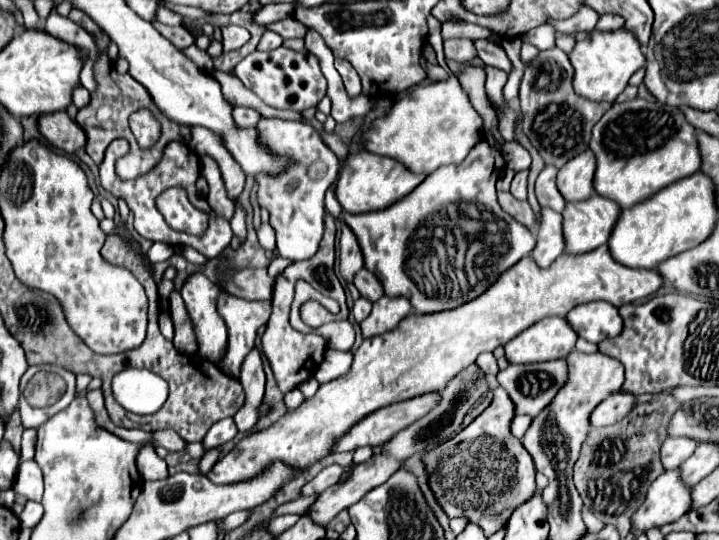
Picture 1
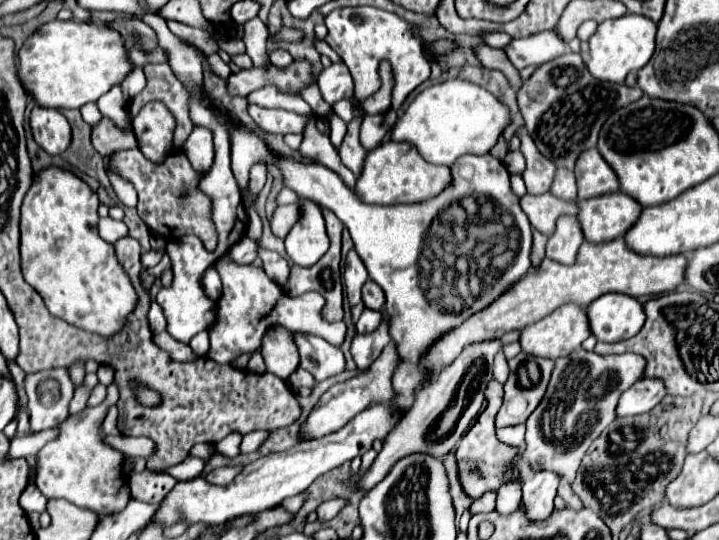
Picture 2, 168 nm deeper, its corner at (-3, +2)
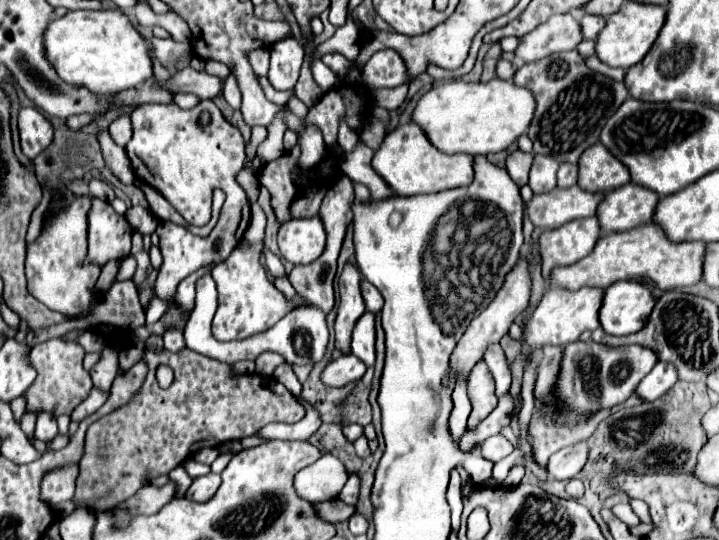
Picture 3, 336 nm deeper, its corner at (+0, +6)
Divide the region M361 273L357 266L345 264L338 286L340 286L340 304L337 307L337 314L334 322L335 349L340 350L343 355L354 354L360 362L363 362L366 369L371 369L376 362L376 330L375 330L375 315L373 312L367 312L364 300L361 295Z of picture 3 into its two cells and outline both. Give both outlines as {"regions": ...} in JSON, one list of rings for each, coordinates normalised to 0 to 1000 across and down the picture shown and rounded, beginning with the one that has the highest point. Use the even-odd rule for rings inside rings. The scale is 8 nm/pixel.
{"regions":[[[[483,487],[470,519],[473,563],[465,596],[466,646],[477,657],[487,657],[491,611],[498,591],[510,576],[502,546],[502,517],[497,493]]],[[[508,578],[490,617],[488,654],[505,670],[509,683],[516,683],[523,670],[523,611],[522,583],[519,578]]]]}

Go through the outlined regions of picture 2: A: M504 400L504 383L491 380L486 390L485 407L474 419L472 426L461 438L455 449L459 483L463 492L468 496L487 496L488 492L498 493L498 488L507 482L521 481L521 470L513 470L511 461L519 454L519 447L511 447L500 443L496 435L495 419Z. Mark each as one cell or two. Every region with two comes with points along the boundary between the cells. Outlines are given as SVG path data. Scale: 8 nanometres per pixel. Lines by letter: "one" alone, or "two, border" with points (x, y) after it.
A: one

